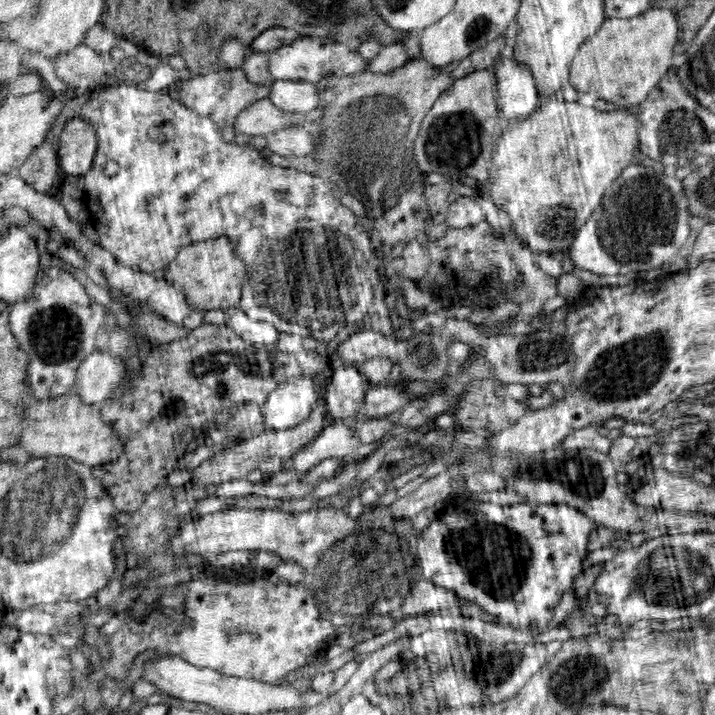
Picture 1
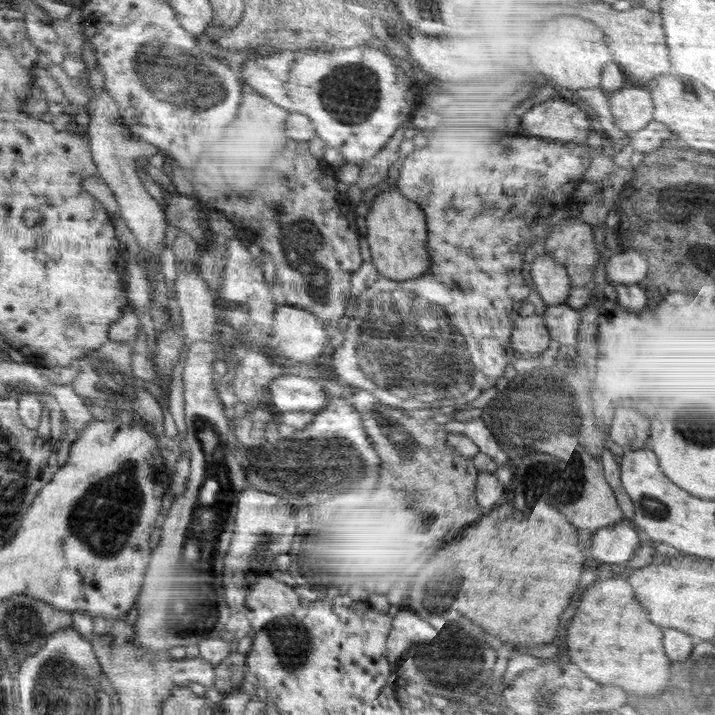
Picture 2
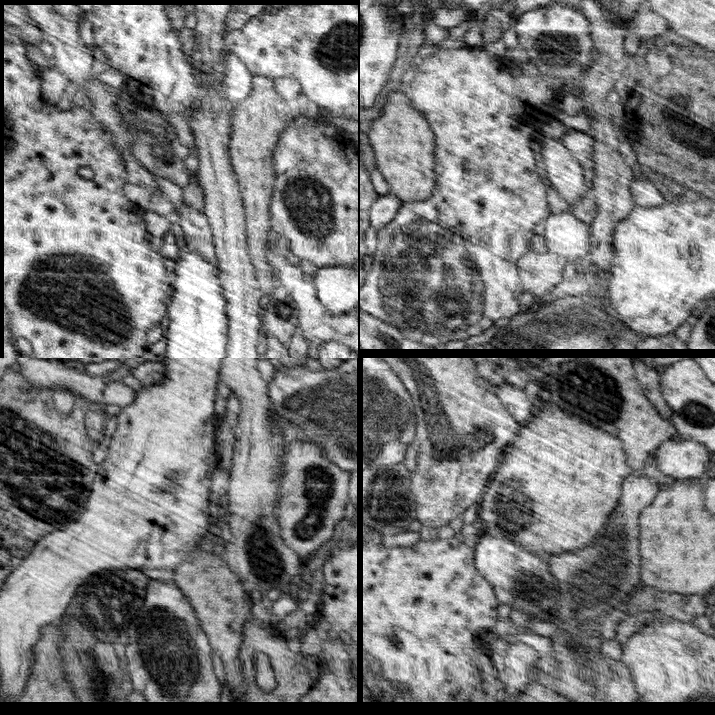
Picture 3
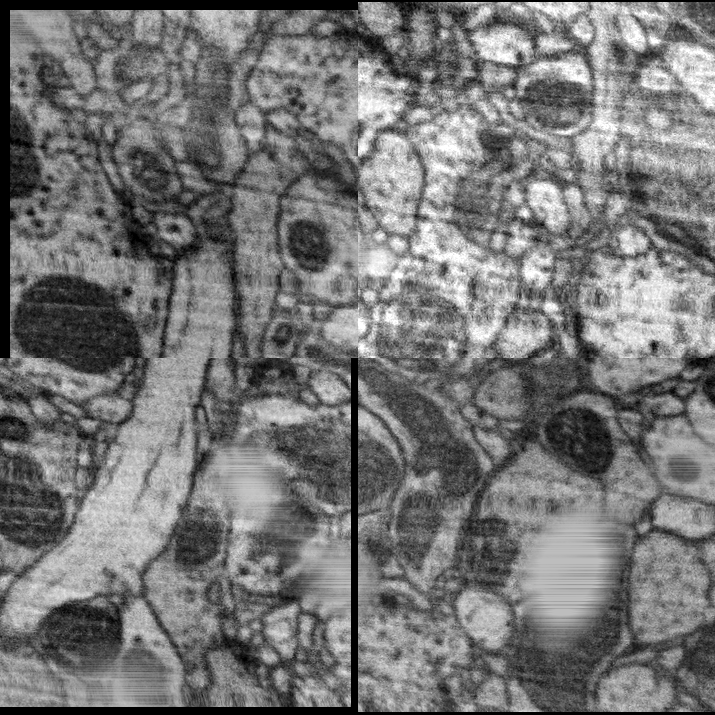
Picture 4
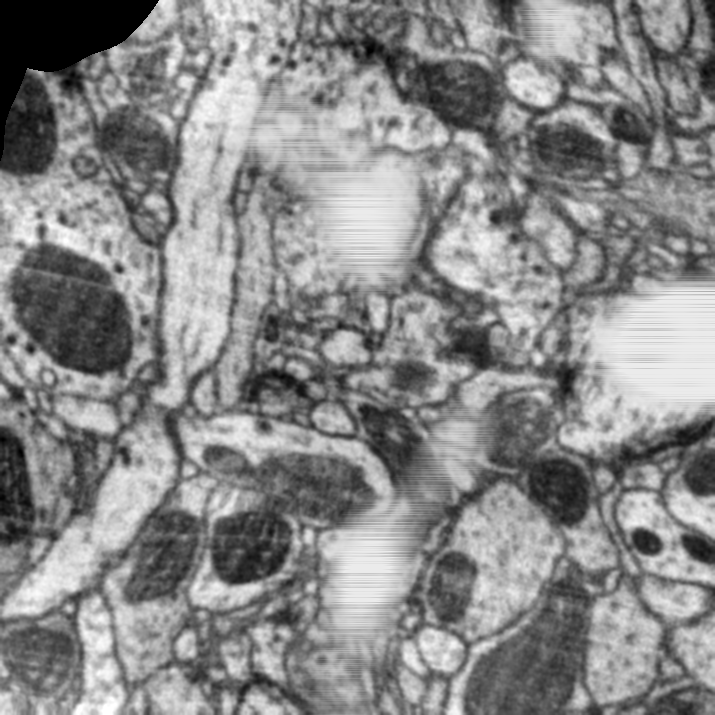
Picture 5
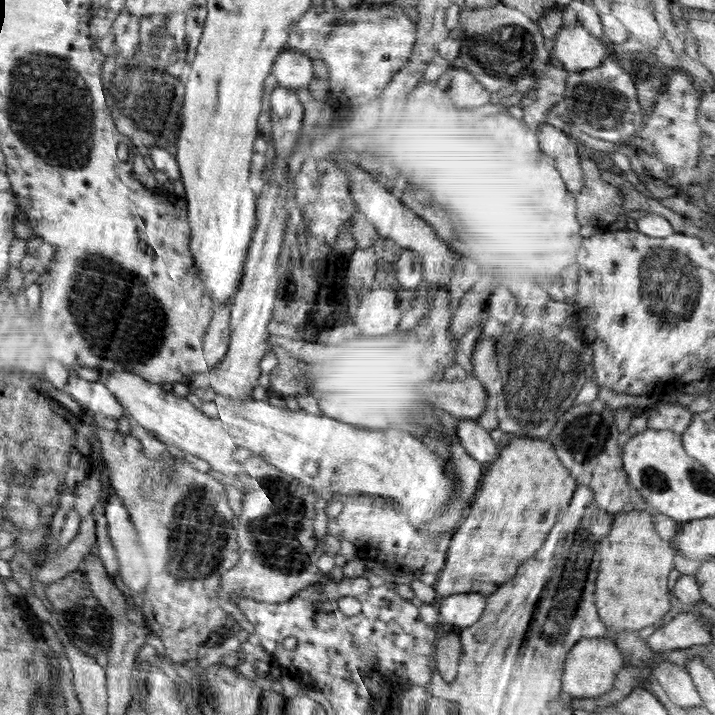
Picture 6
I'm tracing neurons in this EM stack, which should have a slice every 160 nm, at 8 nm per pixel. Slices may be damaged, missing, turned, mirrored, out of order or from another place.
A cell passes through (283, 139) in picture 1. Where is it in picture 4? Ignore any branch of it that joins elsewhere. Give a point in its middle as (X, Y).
(526, 333)

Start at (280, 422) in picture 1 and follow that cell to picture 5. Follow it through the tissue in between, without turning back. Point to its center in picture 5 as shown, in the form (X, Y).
(348, 347)

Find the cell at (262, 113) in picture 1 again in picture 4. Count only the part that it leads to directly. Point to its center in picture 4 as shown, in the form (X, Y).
(546, 198)

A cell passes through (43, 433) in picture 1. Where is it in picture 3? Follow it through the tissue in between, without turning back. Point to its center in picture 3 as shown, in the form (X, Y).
(259, 121)

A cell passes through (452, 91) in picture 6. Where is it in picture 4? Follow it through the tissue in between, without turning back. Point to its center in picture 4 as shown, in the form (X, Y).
(349, 93)

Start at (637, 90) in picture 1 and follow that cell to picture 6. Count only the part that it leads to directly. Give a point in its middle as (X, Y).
(631, 586)

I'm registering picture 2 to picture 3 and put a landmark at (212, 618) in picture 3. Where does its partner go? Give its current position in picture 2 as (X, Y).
(119, 664)

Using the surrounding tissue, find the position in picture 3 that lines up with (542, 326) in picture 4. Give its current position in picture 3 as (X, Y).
(552, 275)

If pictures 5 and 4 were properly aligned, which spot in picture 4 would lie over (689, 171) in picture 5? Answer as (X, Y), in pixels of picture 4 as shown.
(672, 106)

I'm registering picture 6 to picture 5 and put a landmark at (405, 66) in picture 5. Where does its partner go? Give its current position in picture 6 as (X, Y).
(438, 24)

